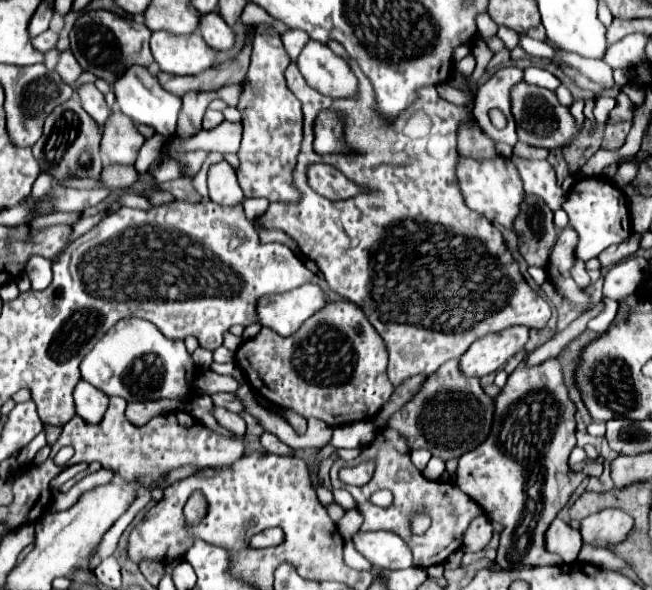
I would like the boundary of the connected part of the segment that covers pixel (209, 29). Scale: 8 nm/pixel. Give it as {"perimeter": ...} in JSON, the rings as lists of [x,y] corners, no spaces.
{"perimeter":[[[217,11],[201,15],[199,33],[211,49],[229,49],[233,45],[233,31]]]}

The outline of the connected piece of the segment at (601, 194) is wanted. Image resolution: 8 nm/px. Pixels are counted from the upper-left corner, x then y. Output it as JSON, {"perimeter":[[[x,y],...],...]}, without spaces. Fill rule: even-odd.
{"perimeter":[[[607,177],[577,179],[573,189],[567,193],[563,211],[569,215],[569,223],[579,235],[575,255],[583,261],[597,257],[609,245],[621,243],[629,237],[631,223],[629,223],[629,209],[625,205],[625,193]]]}

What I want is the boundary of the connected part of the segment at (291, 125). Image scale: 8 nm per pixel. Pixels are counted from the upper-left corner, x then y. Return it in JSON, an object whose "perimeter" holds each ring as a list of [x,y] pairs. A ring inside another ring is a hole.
{"perimeter":[[[263,23],[257,25],[251,65],[241,83],[243,95],[237,107],[243,115],[243,141],[239,149],[241,167],[237,179],[245,197],[265,197],[269,201],[285,203],[295,203],[299,199],[297,189],[291,185],[291,171],[297,163],[303,139],[303,113],[299,99],[289,91],[283,77],[289,63],[289,55],[285,53],[277,31]]]}

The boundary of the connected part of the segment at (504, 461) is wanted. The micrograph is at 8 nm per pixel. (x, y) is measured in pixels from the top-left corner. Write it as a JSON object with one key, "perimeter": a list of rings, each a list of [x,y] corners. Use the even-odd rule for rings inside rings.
{"perimeter":[[[549,359],[537,367],[525,367],[525,361],[509,375],[503,393],[495,399],[495,419],[493,429],[485,443],[477,449],[465,453],[459,459],[455,473],[455,485],[469,495],[491,521],[505,525],[497,549],[497,565],[501,569],[519,569],[535,565],[561,565],[559,555],[545,551],[545,531],[555,519],[559,509],[565,507],[567,497],[577,489],[577,483],[583,479],[583,473],[577,473],[569,467],[569,453],[575,447],[575,407],[569,401],[567,389],[563,385],[561,365],[557,359]]]}

